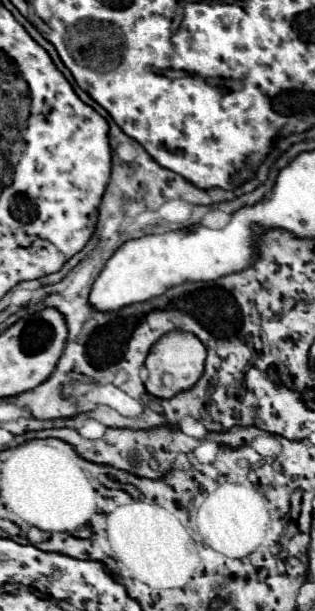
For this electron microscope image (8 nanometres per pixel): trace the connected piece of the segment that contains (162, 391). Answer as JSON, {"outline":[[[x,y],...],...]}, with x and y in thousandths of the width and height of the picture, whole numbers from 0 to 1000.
{"outline":[[[543,542],[517,548],[479,571],[460,601],[467,601],[467,624],[460,637],[473,646],[505,653],[543,653],[575,640],[606,637],[644,614],[644,594],[651,594],[651,568],[619,555],[619,548],[594,548],[587,542]]]}

